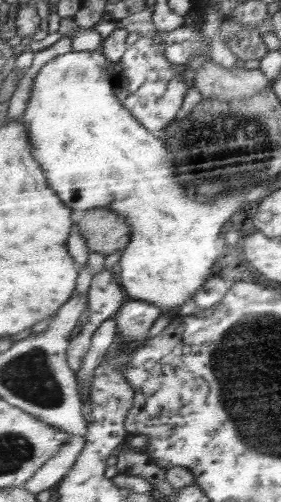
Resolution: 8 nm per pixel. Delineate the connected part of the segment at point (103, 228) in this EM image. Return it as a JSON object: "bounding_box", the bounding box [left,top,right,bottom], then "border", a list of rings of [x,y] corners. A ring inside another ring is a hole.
{"bounding_box":[78,206,134,256],"border":[[[110,206],[87,211],[78,228],[86,238],[89,251],[100,252],[105,256],[123,252],[130,246],[134,236],[129,218]]]}

